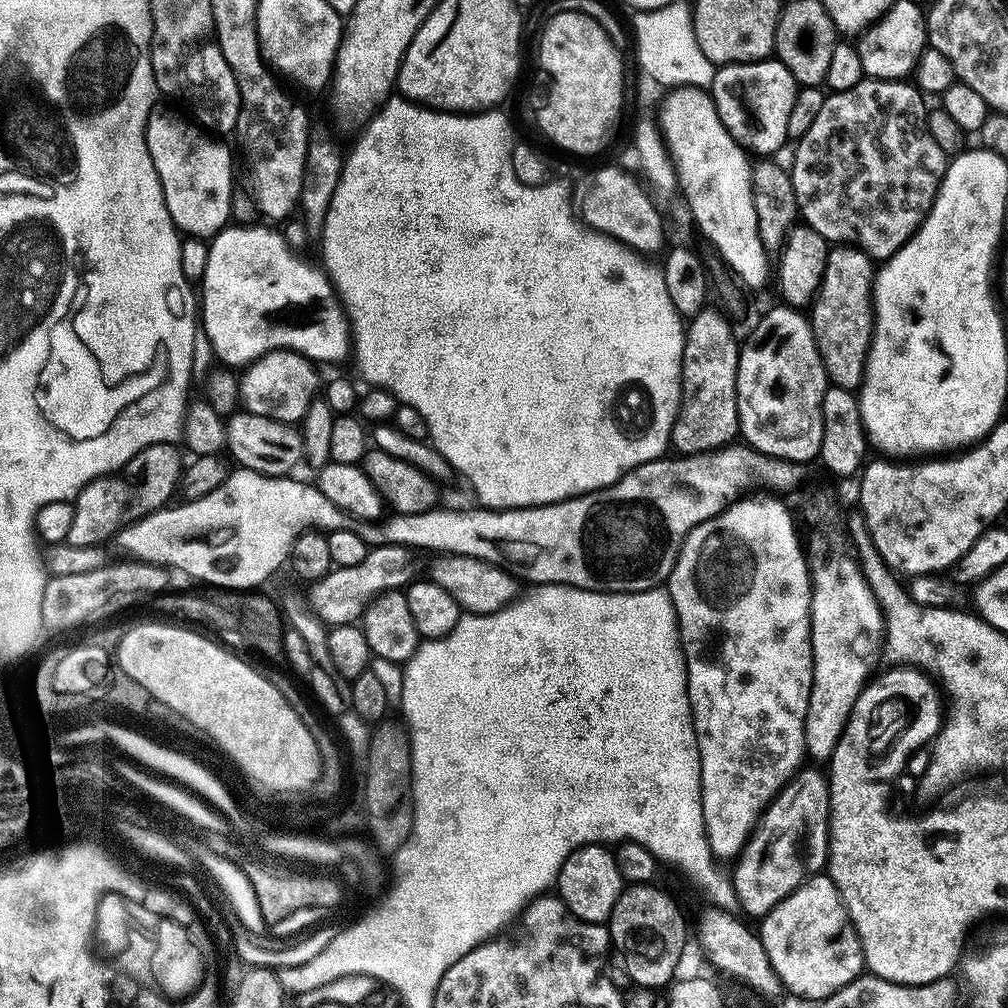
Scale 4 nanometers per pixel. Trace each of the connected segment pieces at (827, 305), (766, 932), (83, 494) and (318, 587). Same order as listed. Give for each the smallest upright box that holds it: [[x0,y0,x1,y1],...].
[[810,246,876,390],[758,874,865,1002],[67,444,186,548],[310,544,416,625]]

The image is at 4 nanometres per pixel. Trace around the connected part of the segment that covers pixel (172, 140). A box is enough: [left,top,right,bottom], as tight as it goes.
[144,110,234,238]

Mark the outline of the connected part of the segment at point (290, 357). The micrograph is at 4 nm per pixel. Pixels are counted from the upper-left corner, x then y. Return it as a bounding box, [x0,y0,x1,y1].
[239,352,322,425]

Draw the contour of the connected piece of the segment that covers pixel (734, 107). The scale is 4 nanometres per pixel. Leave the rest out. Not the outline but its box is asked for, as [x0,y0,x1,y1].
[710,58,798,154]

